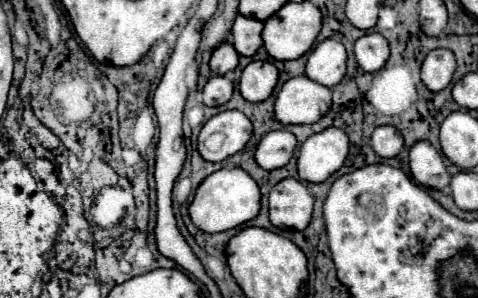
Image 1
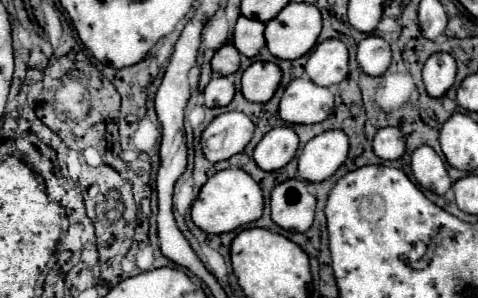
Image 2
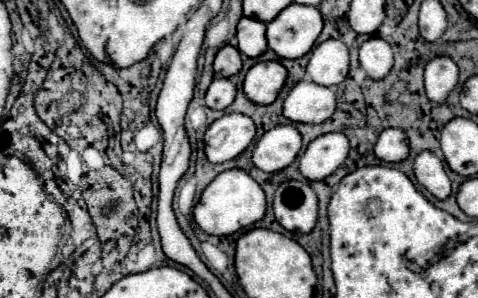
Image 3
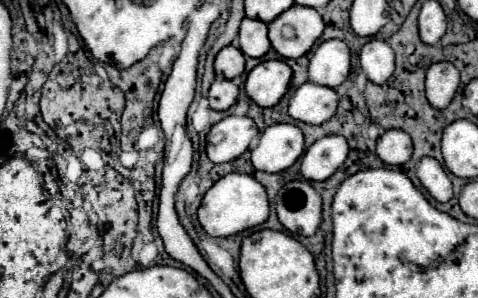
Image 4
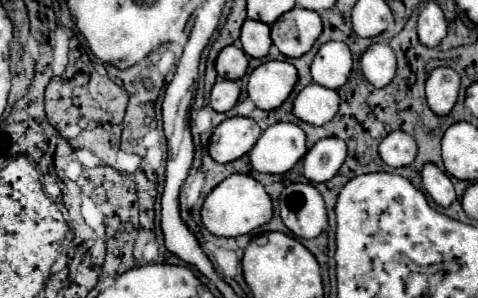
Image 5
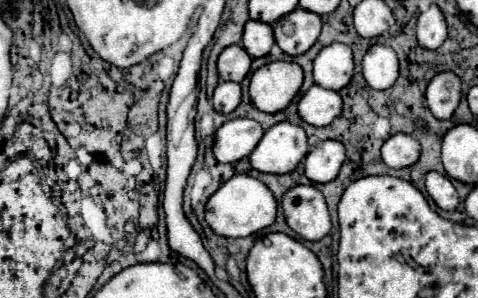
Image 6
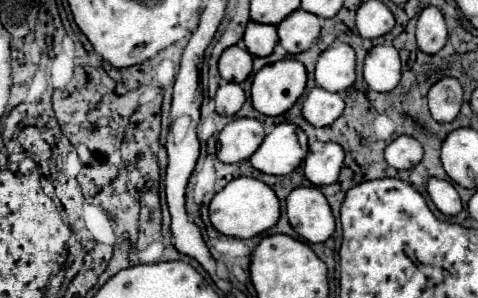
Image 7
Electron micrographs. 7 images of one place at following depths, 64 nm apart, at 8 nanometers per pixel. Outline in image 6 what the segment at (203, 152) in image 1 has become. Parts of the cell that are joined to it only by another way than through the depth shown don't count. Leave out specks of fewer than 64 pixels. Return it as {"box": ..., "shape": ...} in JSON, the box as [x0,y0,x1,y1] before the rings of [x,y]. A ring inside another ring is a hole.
{"box":[214,118,262,162],"shape":[[[252,118],[224,122],[214,136],[214,158],[218,162],[238,162],[246,158],[262,138],[262,126]]]}

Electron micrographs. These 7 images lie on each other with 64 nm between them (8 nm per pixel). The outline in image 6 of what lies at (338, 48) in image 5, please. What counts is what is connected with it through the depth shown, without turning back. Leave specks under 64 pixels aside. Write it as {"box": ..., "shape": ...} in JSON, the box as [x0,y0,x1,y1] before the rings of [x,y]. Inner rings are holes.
{"box":[314,42,354,90],"shape":[[[332,42],[324,46],[314,60],[314,82],[328,90],[344,88],[354,74],[352,50],[346,44]]]}

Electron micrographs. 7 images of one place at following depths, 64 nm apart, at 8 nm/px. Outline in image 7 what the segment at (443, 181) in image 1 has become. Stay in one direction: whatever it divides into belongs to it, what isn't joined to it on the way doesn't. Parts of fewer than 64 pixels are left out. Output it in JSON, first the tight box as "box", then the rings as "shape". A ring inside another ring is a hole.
{"box":[426,178,462,216],"shape":[[[430,178],[426,182],[426,190],[428,196],[432,198],[432,202],[436,204],[436,208],[446,214],[446,216],[454,216],[462,210],[462,202],[460,196],[456,192],[456,188],[448,182],[448,180],[440,180],[440,178]]]}

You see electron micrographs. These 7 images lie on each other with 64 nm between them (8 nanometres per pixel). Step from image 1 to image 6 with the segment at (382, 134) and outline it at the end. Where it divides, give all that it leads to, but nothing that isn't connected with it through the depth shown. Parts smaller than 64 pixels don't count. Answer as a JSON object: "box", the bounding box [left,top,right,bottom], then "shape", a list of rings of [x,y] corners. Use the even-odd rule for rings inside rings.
{"box":[382,134,420,168],"shape":[[[394,134],[382,146],[382,160],[390,168],[412,166],[420,156],[420,144],[410,134]]]}

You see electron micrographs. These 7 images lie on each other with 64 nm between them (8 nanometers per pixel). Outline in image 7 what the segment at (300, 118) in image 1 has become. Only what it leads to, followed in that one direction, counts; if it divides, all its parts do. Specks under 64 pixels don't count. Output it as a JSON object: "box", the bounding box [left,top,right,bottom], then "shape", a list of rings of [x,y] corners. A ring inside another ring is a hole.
{"box":[302,86,344,128],"shape":[[[314,86],[302,104],[302,116],[316,128],[330,126],[340,118],[344,110],[344,100],[336,92],[328,92],[320,86]]]}

